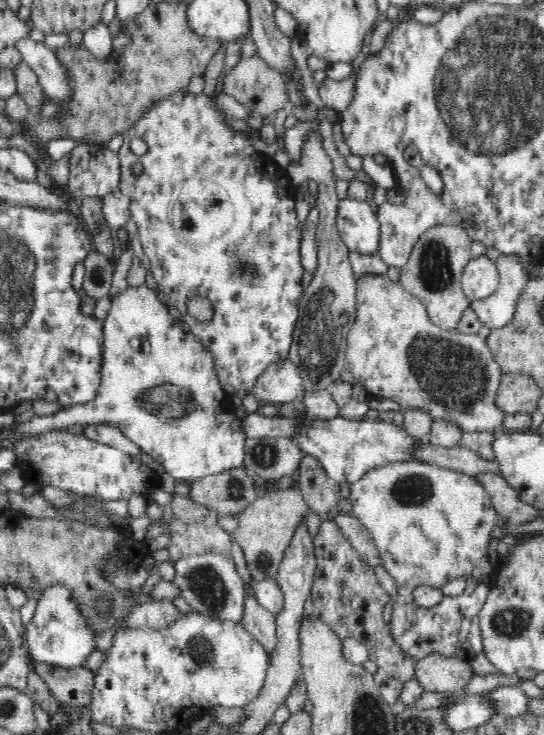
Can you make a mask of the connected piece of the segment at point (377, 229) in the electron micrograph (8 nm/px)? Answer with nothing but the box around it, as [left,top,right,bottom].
[336,199,381,256]

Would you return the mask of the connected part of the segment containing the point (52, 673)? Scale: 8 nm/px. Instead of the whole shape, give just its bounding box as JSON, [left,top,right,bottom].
[33,663,97,705]

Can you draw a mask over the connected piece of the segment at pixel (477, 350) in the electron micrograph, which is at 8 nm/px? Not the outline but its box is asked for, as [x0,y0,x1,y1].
[345,275,506,435]

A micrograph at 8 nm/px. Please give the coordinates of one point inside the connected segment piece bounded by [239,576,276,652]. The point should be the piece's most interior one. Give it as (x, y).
(257, 619)

